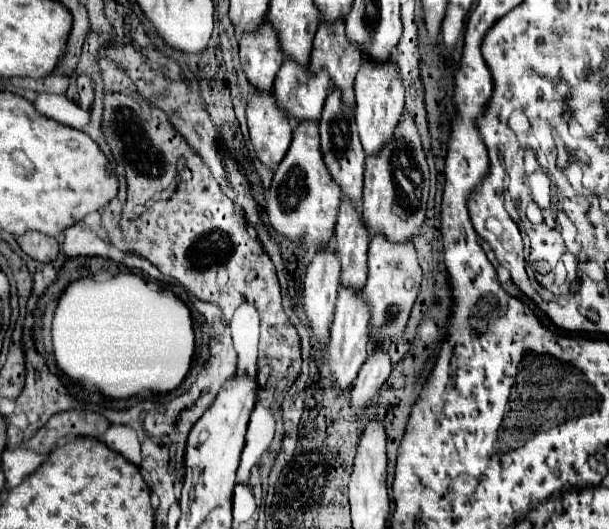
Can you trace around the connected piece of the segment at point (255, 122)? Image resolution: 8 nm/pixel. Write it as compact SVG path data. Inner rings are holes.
M252 94L252 98L248 100L246 116L248 116L250 138L258 158L268 168L276 168L292 142L296 122L292 122L288 114L280 114L280 110L276 110L272 94L268 94L268 98Z

